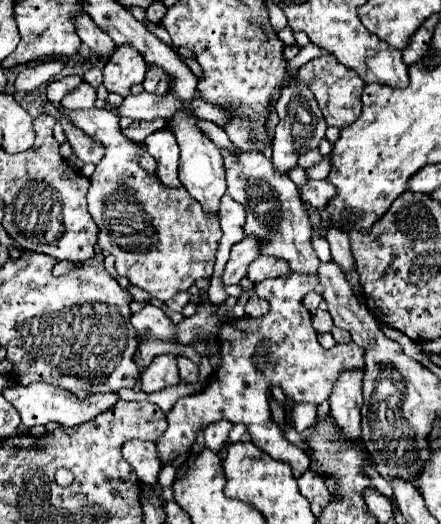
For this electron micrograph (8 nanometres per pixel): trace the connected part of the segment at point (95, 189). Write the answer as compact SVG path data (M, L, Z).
M54 102L44 104L44 114L54 118L64 114L76 128L104 142L106 156L90 176L88 212L100 230L100 248L116 258L118 276L126 276L134 286L162 302L188 290L198 278L212 276L214 254L222 238L218 218L206 214L186 188L166 188L138 166L142 146L124 138L116 114L100 108L74 112Z

